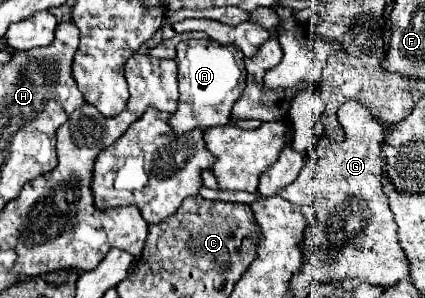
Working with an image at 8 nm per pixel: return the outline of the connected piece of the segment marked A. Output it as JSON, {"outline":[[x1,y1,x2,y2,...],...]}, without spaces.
{"outline":[[189,40,177,46,179,66,179,104,169,118,173,134,185,134,195,128,207,130,213,126,225,126,229,112,245,88,243,52,237,46,223,46,215,40]]}

